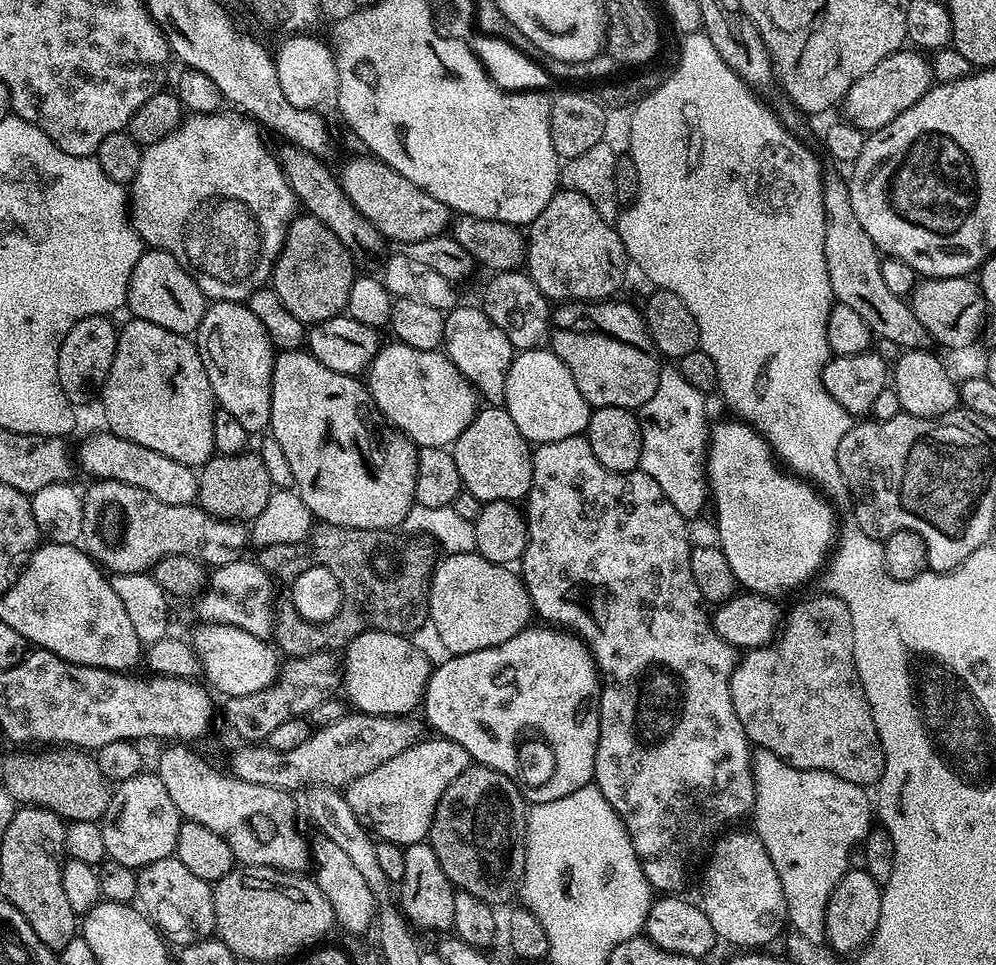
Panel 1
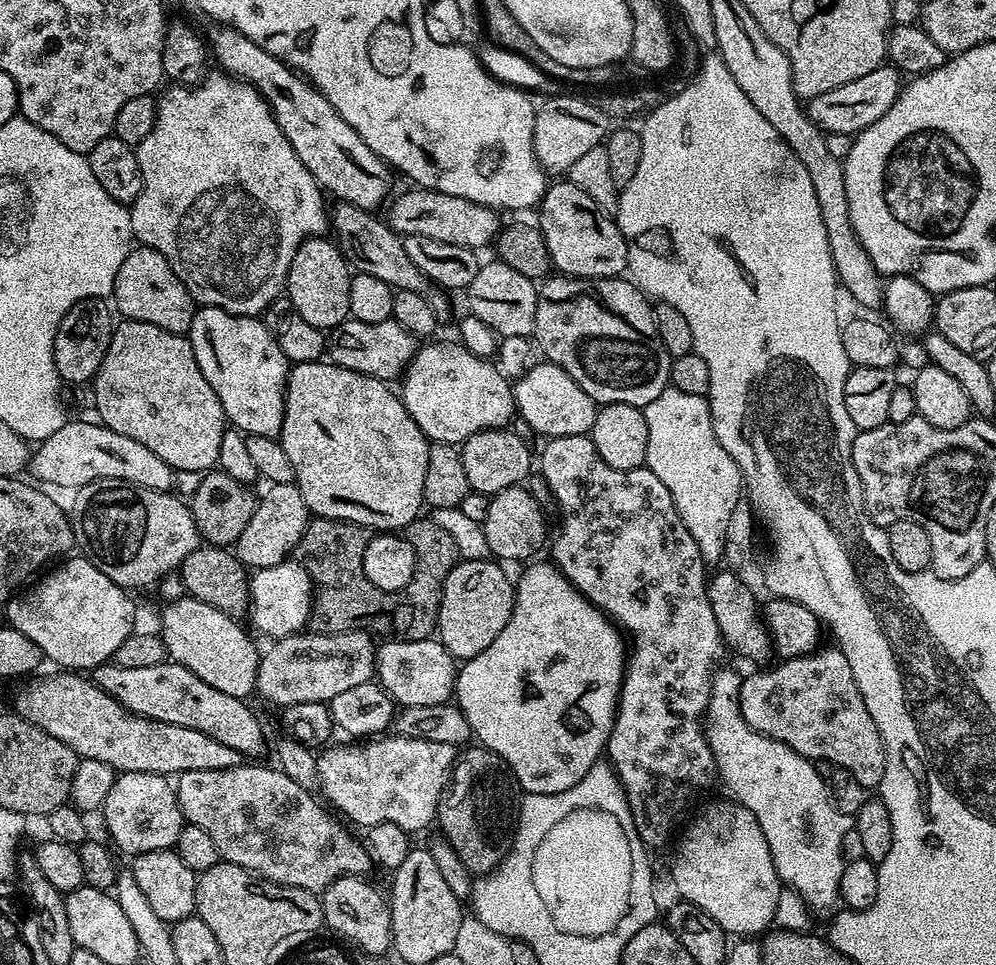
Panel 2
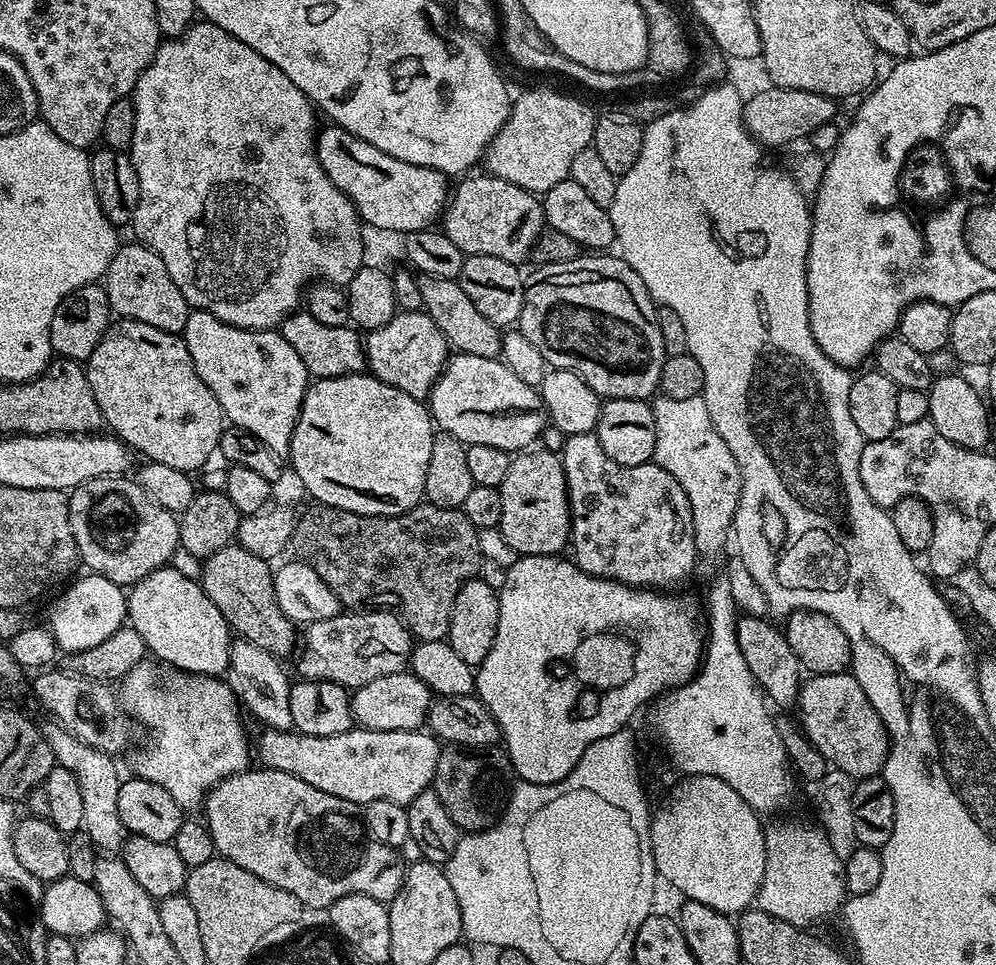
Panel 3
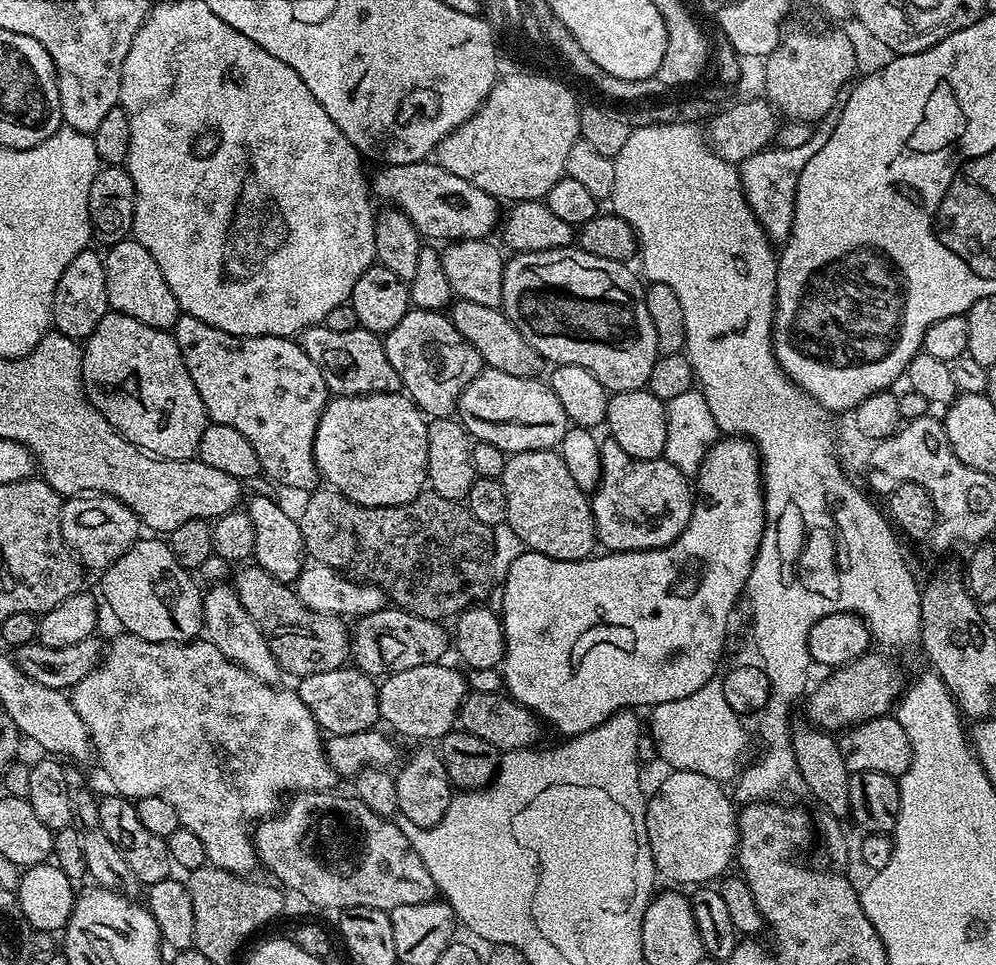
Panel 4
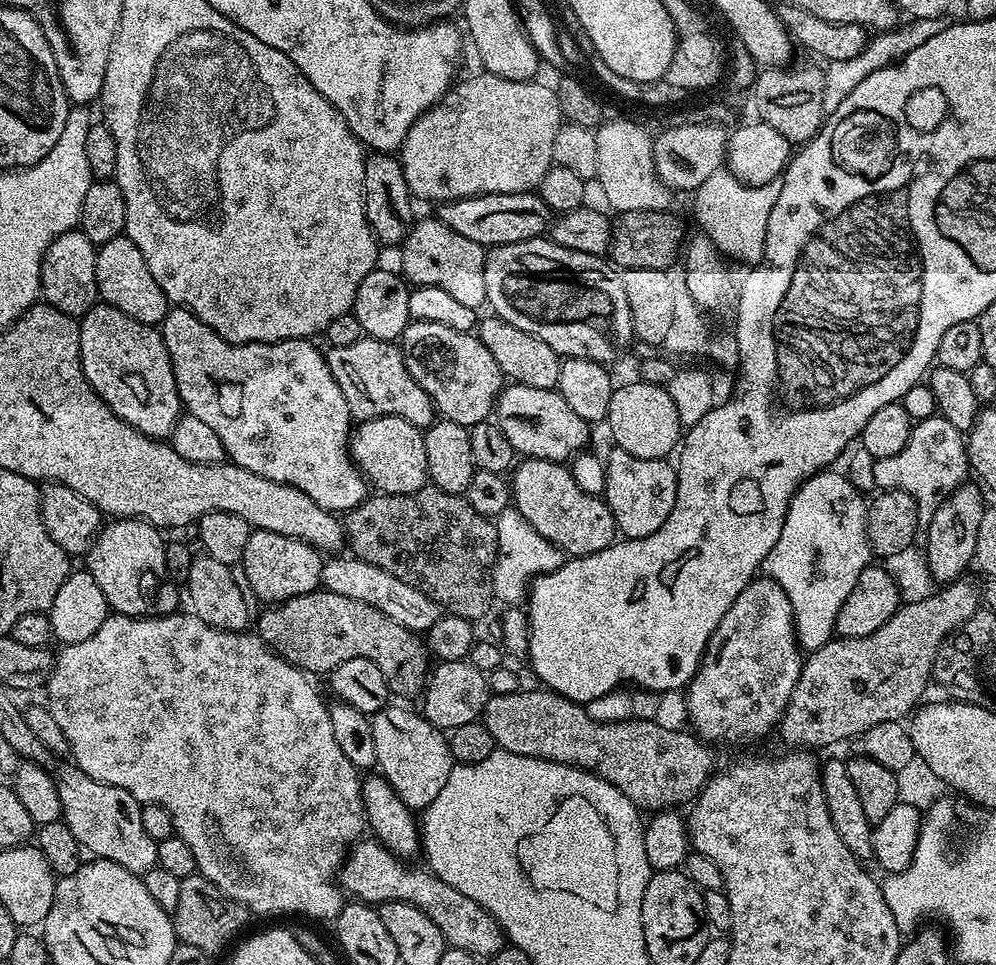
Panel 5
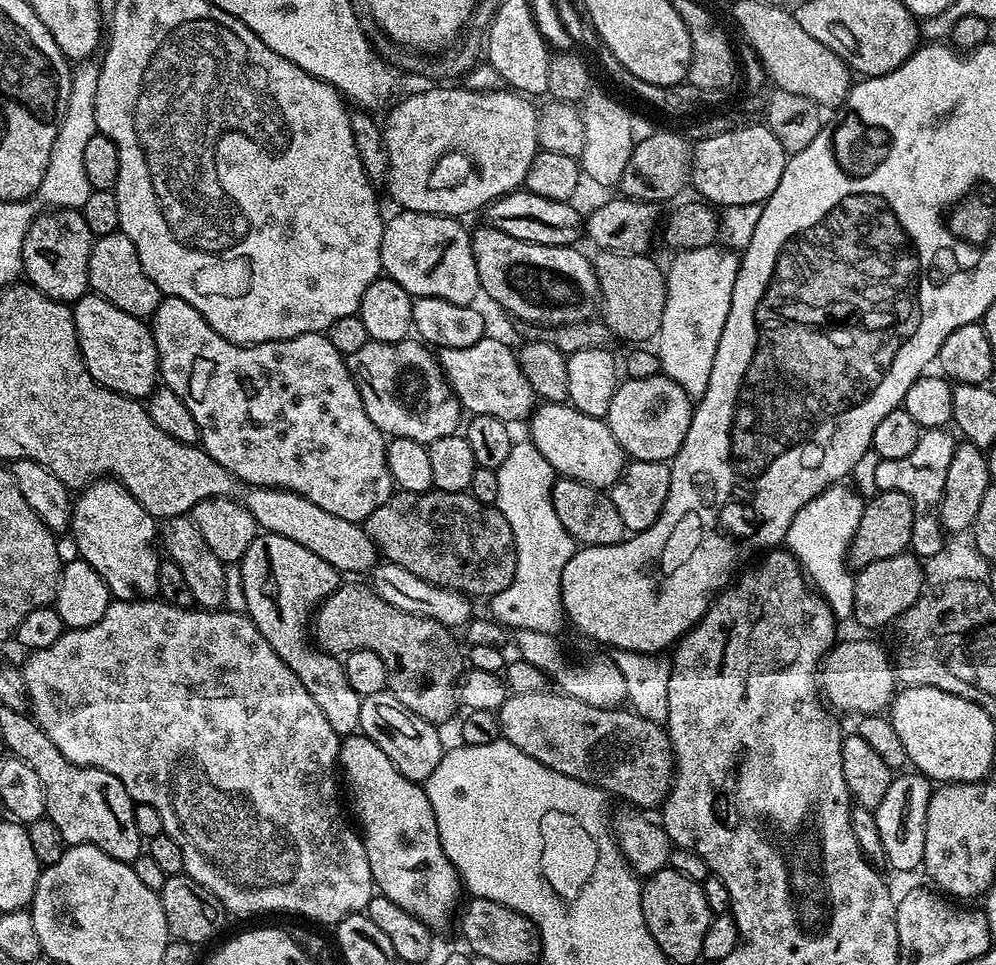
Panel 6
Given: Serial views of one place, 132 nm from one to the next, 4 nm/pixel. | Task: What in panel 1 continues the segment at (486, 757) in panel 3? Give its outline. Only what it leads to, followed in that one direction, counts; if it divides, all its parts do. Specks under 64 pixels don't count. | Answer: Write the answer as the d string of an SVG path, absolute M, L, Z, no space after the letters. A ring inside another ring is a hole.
M473 763L462 770L462 774L458 774L450 786L446 786L446 794L442 794L434 810L426 843L434 850L438 866L442 866L453 888L474 894L474 898L487 904L499 906L517 895L524 879L524 830L527 826L526 801L516 783L498 770Z

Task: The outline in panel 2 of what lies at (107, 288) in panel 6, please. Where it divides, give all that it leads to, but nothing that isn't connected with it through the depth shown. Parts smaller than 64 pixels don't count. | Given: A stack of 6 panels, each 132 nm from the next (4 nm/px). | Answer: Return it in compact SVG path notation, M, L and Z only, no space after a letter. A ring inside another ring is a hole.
M136 246L128 253L122 270L114 278L111 299L116 300L115 311L125 320L150 322L150 326L162 326L162 330L181 334L192 326L193 298L186 286L182 286L178 274L174 274L170 262L153 248Z

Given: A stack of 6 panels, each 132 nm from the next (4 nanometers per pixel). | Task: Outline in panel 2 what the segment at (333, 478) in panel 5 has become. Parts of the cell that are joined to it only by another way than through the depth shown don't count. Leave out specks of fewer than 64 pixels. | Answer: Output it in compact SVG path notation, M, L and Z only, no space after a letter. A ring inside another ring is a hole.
M200 306L193 311L192 326L186 335L192 344L194 358L198 358L198 370L206 374L206 382L210 382L214 394L218 394L218 402L222 402L227 423L250 436L279 437L284 421L284 390L288 387L290 361L282 354L263 319L232 316L221 308Z

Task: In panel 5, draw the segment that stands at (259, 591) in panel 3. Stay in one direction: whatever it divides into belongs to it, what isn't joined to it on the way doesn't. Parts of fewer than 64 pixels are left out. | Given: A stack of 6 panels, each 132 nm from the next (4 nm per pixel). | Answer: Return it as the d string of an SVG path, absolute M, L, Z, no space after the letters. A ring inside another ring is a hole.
M327 590L307 592L298 598L290 598L282 601L281 604L265 607L259 613L258 619L260 619L260 629L258 629L260 639L269 645L273 652L277 652L282 659L305 673L331 674L342 662L350 662L350 658L361 656L370 658L370 662L374 662L378 670L382 670L388 683L389 693L393 697L419 697L428 683L430 651L427 643L417 633L394 622L394 618L382 614L382 610L366 602L358 602L358 598L346 598L342 594L334 594Z

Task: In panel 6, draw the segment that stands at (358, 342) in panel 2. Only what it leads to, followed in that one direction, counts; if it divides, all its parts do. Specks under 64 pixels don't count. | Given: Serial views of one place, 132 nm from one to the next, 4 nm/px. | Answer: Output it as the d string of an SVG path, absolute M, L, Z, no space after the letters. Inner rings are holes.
M485 338L474 342L474 346L442 348L439 349L438 359L440 369L465 413L513 422L524 415L525 419L537 403L538 397L530 382L526 382L526 374L522 374L517 353L513 349L511 352L500 340Z

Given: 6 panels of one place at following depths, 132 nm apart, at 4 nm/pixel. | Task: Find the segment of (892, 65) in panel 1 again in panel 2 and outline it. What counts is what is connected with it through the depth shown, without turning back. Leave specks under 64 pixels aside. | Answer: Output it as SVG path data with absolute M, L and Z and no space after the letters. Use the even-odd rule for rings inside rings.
M881 66L870 74L862 74L862 78L854 78L854 82L846 82L834 90L826 90L811 97L807 101L806 111L810 119L825 133L837 132L855 137L874 122L878 122L878 118L882 118L882 114L886 114L886 110L894 106L901 87L901 73L895 67Z

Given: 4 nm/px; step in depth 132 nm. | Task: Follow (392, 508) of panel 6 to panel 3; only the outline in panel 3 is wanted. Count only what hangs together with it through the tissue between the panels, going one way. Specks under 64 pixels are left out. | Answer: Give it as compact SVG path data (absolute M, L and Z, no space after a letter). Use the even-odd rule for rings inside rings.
M421 502L409 512L397 516L363 516L350 510L313 503L299 513L296 533L292 536L295 555L309 564L348 610L380 609L392 612L417 641L442 640L447 637L454 598L468 580L481 575L480 533L463 510L443 508Z

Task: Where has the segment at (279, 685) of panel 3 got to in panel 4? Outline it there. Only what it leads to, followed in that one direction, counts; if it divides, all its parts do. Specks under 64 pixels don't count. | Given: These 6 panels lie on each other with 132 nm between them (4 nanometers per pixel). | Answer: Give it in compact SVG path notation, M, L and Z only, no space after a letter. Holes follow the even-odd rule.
M231 583L216 584L212 589L203 593L204 627L207 639L212 641L228 660L247 670L255 680L264 684L279 685L282 673L274 654L270 654L270 646L266 646L266 638L262 638L262 630L254 626L254 618L246 614L242 602L238 598L235 587Z

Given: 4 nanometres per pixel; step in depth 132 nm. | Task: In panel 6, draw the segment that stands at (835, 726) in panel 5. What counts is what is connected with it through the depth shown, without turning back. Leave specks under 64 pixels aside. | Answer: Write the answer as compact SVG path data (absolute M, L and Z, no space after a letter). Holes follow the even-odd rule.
M844 640L832 645L818 668L818 688L833 713L856 712L857 717L875 716L891 705L898 691L893 657L872 640Z

